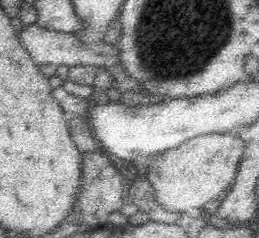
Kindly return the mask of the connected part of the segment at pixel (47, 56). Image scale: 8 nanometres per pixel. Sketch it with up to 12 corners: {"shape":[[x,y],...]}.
{"shape":[[38,26],[17,30],[20,45],[37,67],[56,64],[116,66],[119,45],[82,45],[72,33]]}

